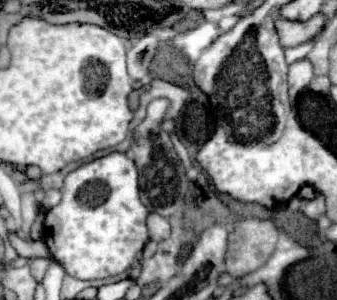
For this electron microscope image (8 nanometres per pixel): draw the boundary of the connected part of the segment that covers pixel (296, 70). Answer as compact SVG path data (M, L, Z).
M302 58L302 60L296 60L294 64L290 64L290 68L288 68L290 96L296 96L298 92L302 92L310 84L312 76L314 76L314 70L312 70L312 62L308 58Z

